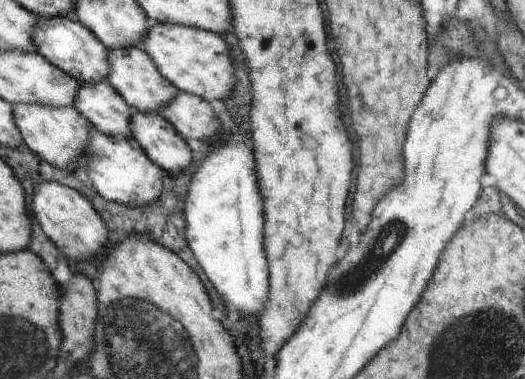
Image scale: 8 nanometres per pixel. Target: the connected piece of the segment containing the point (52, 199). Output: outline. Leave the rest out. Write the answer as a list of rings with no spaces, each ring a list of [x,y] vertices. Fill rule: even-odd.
[[[48,181],[40,183],[33,197],[34,217],[40,223],[41,231],[57,246],[64,259],[87,261],[103,247],[108,251],[108,227],[91,202],[76,189]]]

